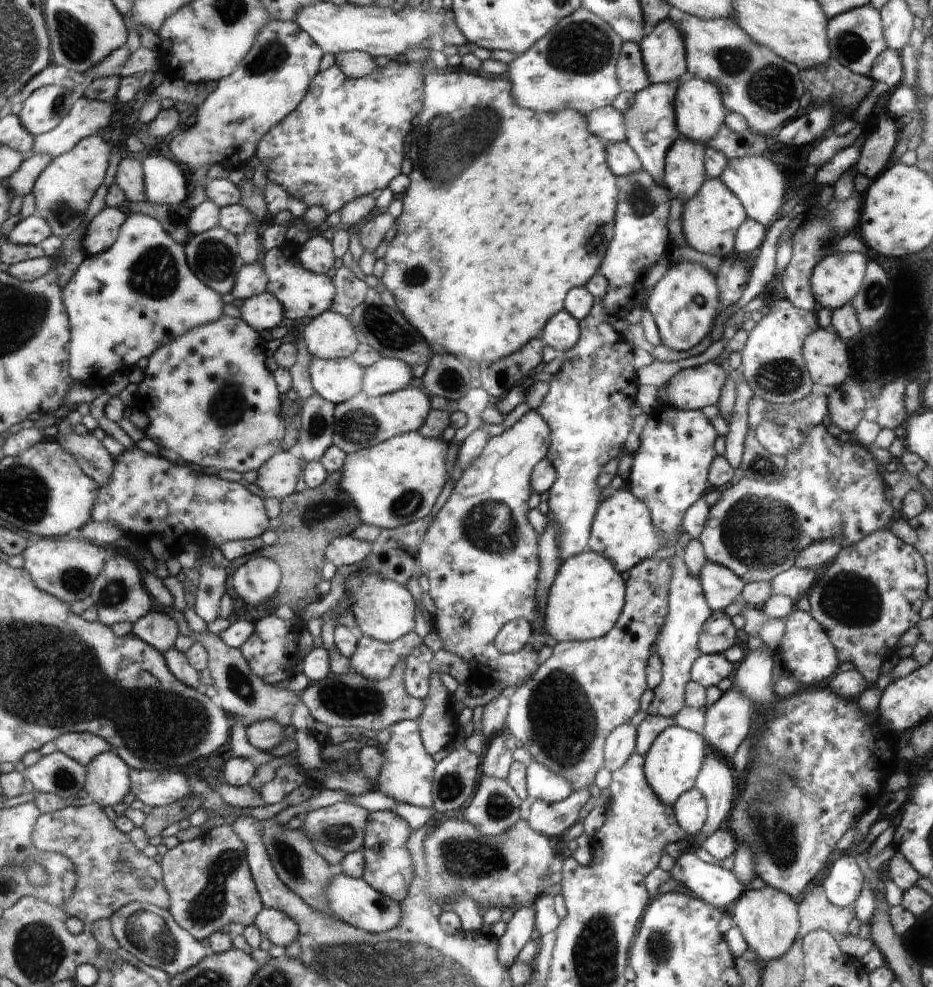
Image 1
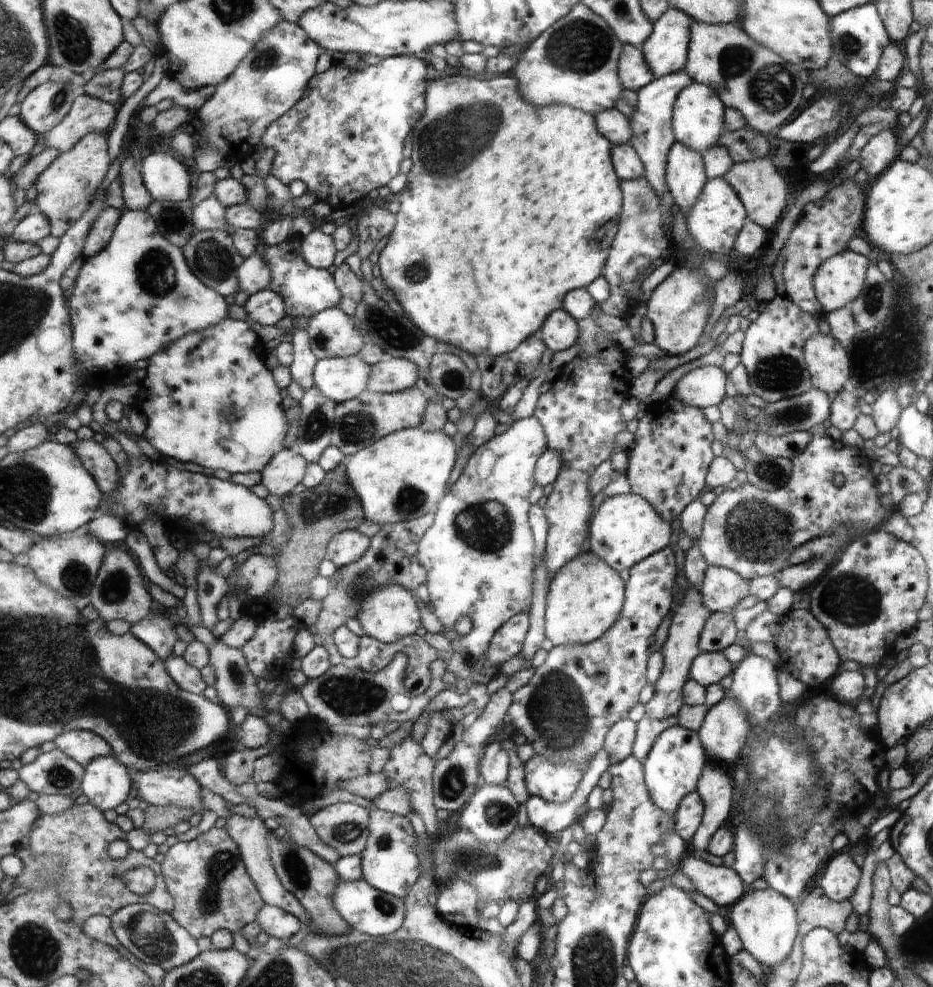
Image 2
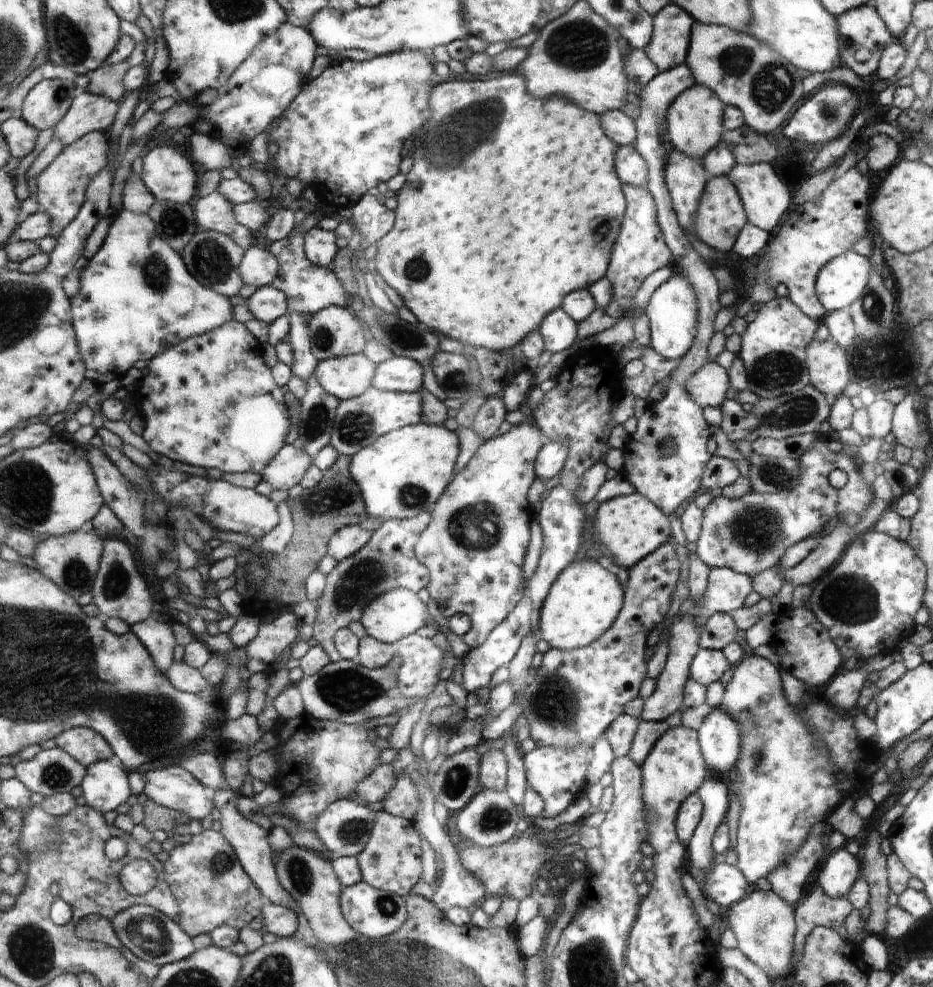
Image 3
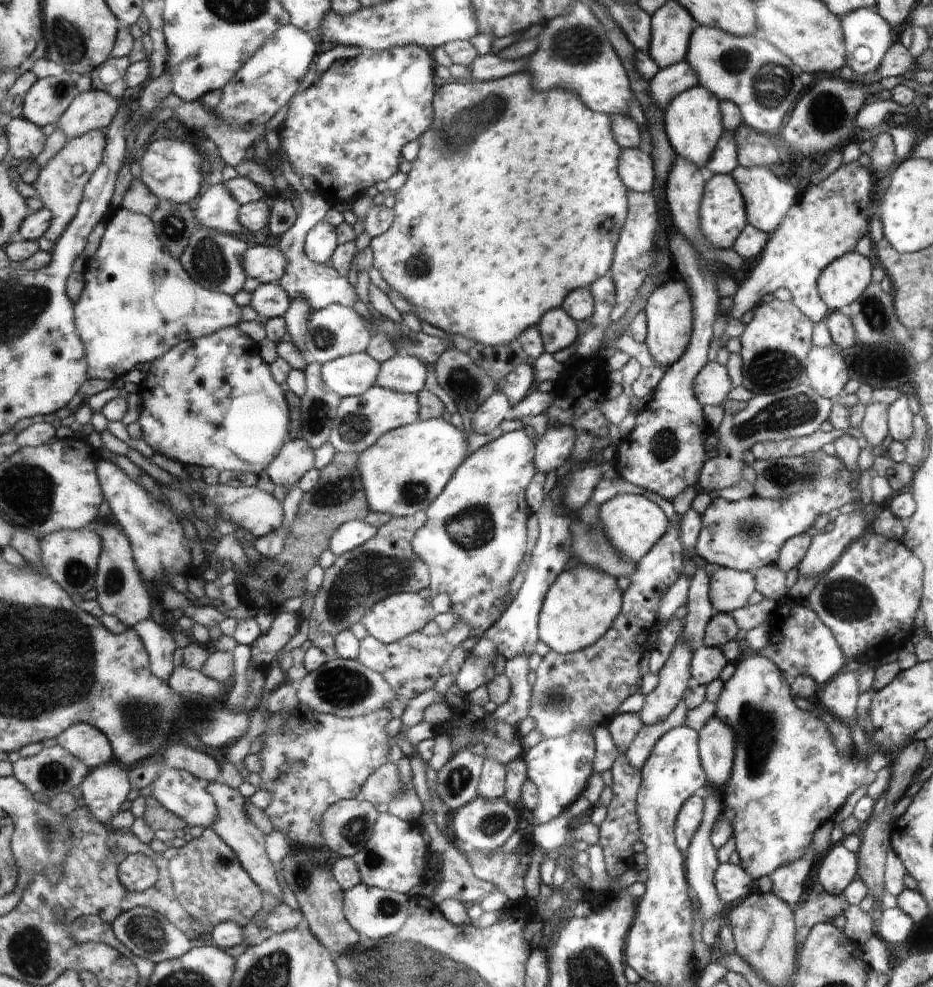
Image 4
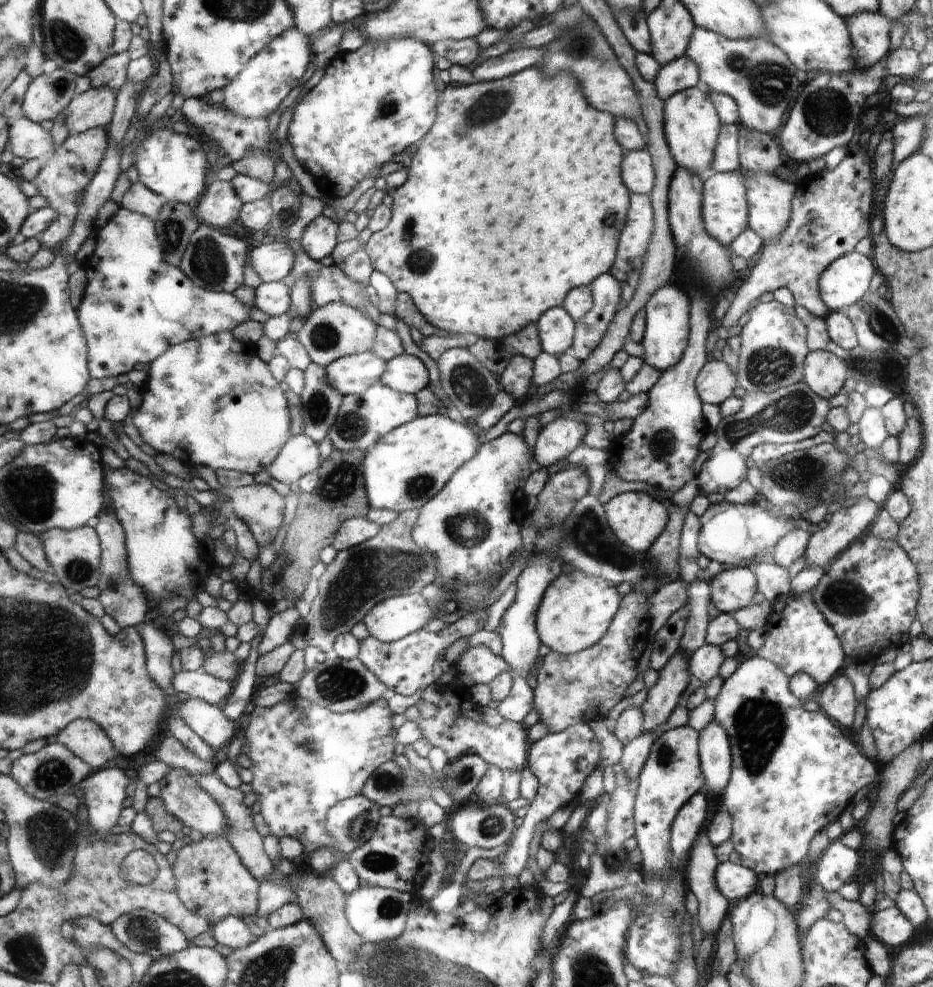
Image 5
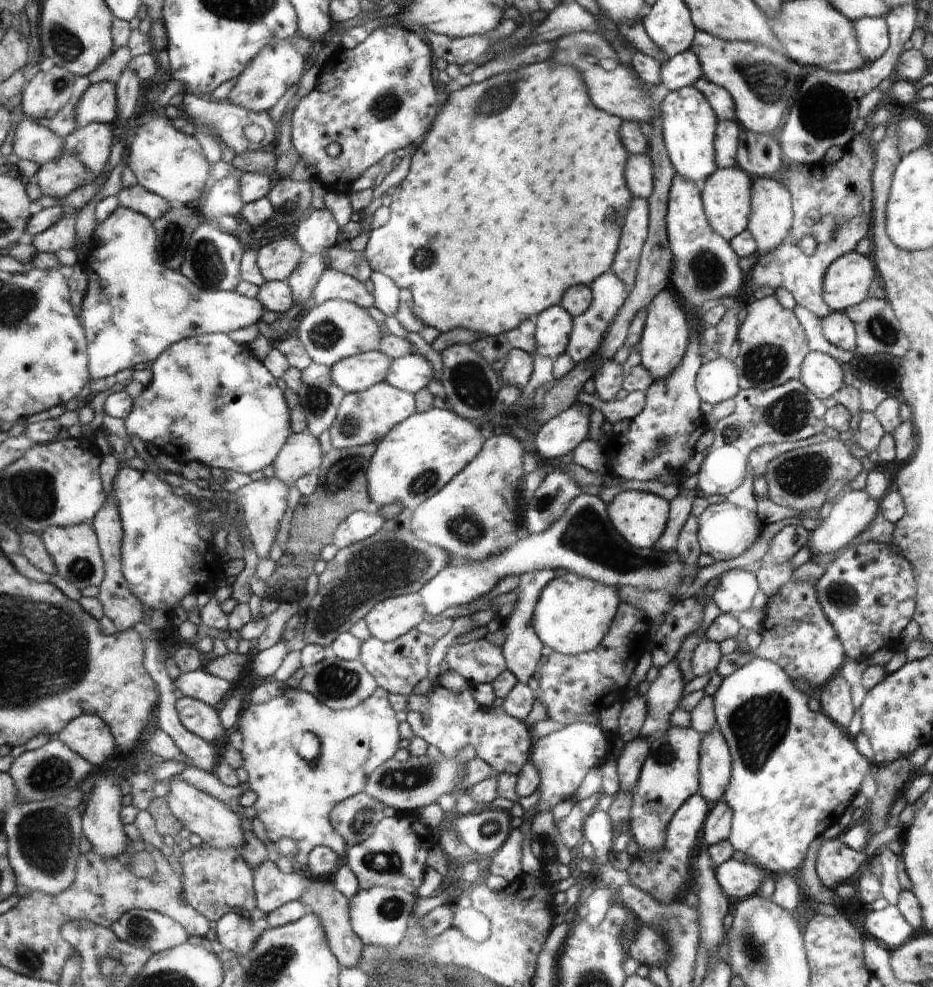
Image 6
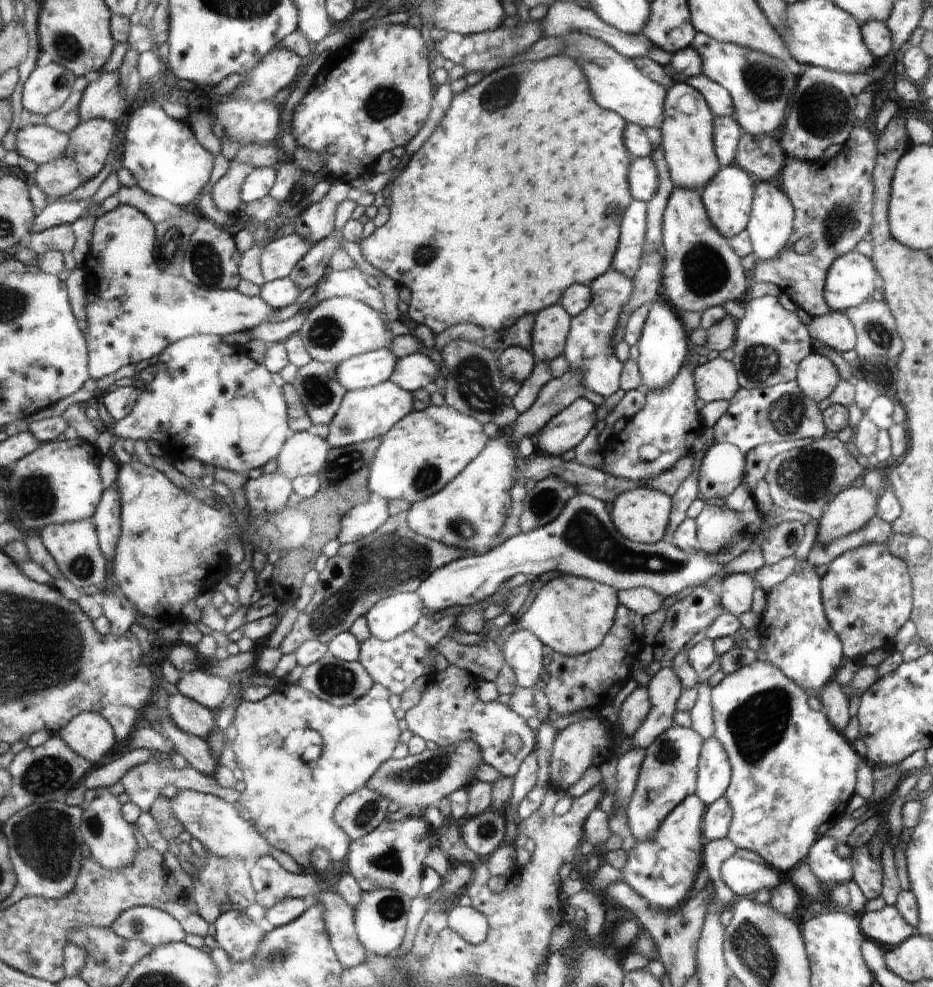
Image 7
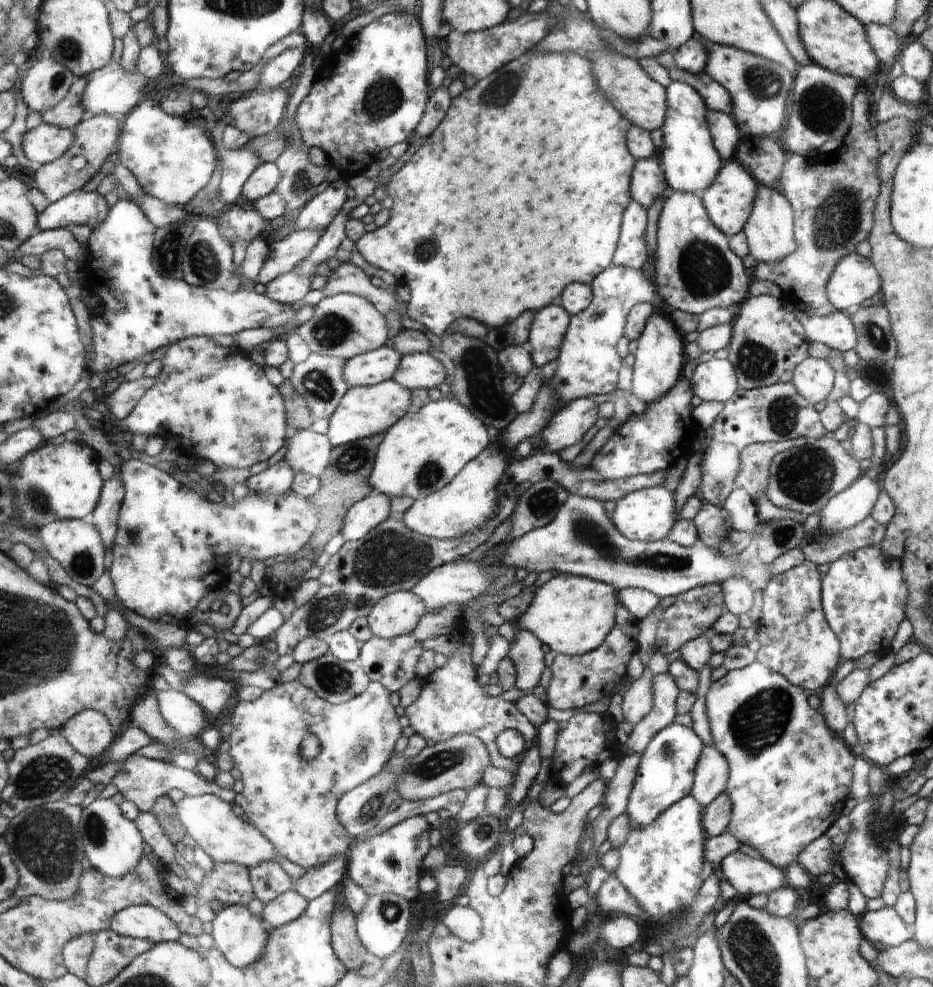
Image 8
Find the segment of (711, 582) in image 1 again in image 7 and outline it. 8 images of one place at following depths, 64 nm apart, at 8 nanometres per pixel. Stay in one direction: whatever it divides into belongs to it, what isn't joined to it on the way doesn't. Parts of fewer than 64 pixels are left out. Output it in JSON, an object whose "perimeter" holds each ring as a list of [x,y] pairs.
{"perimeter":[[[732,573],[719,586],[720,606],[738,617],[751,610],[752,594],[757,587],[752,574]]]}

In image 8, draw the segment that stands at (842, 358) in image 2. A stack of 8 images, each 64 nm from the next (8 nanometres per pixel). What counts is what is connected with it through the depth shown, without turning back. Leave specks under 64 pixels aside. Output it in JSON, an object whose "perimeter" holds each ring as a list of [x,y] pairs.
{"perimeter":[[[809,356],[794,369],[792,384],[804,400],[814,405],[828,400],[836,376],[827,360]]]}

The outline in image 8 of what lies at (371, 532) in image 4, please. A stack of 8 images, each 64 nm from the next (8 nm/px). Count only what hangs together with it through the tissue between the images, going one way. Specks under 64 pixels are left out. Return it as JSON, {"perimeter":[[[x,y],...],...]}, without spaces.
{"perimeter":[[[373,490],[368,498],[358,501],[346,514],[345,526],[342,529],[342,538],[348,542],[356,542],[366,537],[381,522],[392,515],[392,499],[382,491]]]}

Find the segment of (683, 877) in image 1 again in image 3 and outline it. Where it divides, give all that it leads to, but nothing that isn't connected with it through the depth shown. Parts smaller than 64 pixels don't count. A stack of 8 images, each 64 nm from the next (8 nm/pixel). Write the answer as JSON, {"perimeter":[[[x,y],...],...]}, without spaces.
{"perimeter":[[[724,862],[716,864],[708,872],[706,882],[700,889],[710,894],[710,899],[720,907],[729,907],[746,898],[752,887],[738,867]]]}

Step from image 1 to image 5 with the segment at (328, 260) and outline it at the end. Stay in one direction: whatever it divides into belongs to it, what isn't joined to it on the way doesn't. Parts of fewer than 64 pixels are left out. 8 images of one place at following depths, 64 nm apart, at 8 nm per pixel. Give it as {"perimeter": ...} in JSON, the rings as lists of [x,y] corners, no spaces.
{"perimeter":[[[324,215],[318,216],[312,224],[306,226],[302,234],[302,248],[314,261],[329,260],[329,255],[339,243],[337,239],[339,223]]]}

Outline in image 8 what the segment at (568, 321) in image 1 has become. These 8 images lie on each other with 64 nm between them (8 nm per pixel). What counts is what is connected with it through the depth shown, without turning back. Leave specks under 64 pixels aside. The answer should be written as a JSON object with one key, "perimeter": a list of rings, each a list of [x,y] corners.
{"perimeter":[[[558,302],[535,313],[526,342],[534,365],[543,367],[559,357],[568,328],[568,313]]]}

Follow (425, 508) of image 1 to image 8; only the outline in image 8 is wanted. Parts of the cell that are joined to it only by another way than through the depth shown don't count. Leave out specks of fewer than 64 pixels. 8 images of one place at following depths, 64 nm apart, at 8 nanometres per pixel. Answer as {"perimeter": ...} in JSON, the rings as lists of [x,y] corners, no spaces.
{"perimeter":[[[446,398],[436,400],[436,402],[430,401],[426,406],[411,409],[392,428],[383,434],[384,440],[381,442],[380,448],[377,449],[372,476],[369,477],[369,483],[373,490],[382,491],[382,494],[389,495],[391,499],[396,496],[408,496],[408,498],[416,500],[444,489],[473,458],[484,452],[484,448],[490,442],[481,419],[466,410],[466,407],[462,406],[460,402]]]}

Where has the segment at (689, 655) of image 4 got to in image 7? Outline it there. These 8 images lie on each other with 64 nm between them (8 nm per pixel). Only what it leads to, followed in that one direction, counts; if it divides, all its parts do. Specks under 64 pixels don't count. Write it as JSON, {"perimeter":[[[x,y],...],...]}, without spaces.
{"perimeter":[[[670,666],[662,667],[649,681],[647,686],[648,694],[650,697],[650,712],[648,716],[642,722],[642,726],[636,730],[636,734],[632,736],[632,742],[626,746],[633,745],[638,748],[648,748],[660,734],[668,730],[673,724],[673,716],[677,713],[677,702],[681,698],[681,694],[684,692],[681,680],[676,671],[672,670]]]}

